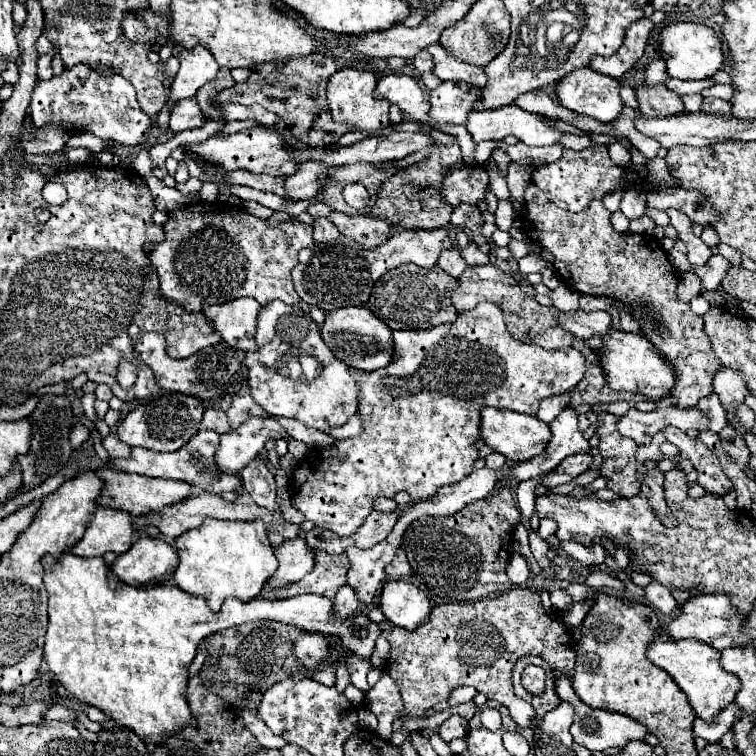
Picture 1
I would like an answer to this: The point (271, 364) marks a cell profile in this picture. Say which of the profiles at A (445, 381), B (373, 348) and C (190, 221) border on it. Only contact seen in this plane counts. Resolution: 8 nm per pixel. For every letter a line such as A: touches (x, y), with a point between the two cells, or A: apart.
A: touches (357, 388)
B: touches (331, 350)
C: touches (282, 301)

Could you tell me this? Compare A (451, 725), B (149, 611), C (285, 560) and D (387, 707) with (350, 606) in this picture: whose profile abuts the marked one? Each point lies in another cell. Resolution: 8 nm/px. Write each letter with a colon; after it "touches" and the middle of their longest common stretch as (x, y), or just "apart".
A: apart
B: touches (334, 616)
C: apart
D: apart

